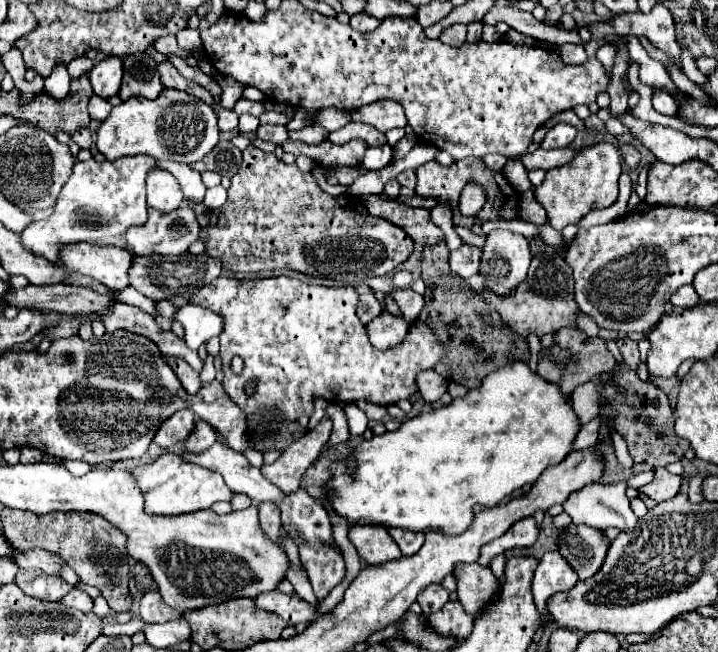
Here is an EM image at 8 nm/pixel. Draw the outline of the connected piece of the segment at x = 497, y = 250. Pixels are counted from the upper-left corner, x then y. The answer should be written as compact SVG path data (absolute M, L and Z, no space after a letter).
M492 231L486 235L486 245L484 245L484 255L482 255L482 265L480 265L480 275L484 277L486 289L500 297L512 295L522 281L528 279L528 267L530 267L530 245L528 241L512 231Z

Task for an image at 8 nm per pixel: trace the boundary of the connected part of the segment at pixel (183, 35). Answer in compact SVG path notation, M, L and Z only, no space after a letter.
M184 29L184 31L180 31L178 35L176 35L176 39L178 39L178 45L180 45L182 49L190 49L190 51L194 51L196 55L200 55L200 53L202 53L198 31Z

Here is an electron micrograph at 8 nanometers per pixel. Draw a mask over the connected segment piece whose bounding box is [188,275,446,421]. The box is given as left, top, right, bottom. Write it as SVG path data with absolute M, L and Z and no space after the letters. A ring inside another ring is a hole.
M286 275L256 281L218 277L212 283L202 285L188 299L188 303L210 309L224 319L220 333L220 359L224 371L222 387L246 415L274 409L280 411L284 419L298 421L300 415L310 417L314 413L316 399L340 403L370 401L388 407L418 393L416 375L424 369L434 369L436 363L446 357L446 345L420 319L410 325L404 341L392 349L374 349L368 339L366 325L362 325L356 315L358 293L354 287L324 287ZM234 355L242 357L244 361L242 375L234 375L230 371L230 361Z

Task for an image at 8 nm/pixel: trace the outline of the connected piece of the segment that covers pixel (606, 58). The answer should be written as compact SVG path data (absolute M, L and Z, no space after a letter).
M604 43L604 45L598 49L598 53L596 53L596 59L604 65L608 77L612 75L612 69L614 69L614 63L616 63L616 55L618 55L618 47L608 45L608 43Z

